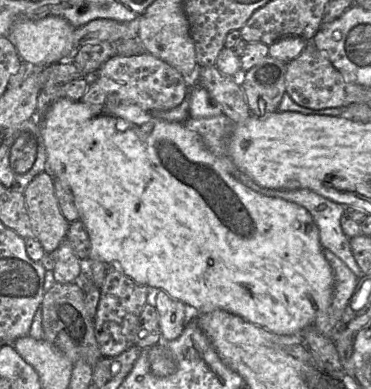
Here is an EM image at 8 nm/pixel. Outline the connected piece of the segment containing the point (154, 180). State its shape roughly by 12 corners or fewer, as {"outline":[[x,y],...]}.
{"outline":[[184,122],[40,126],[90,254],[194,315],[299,335],[333,273],[298,204]]}

